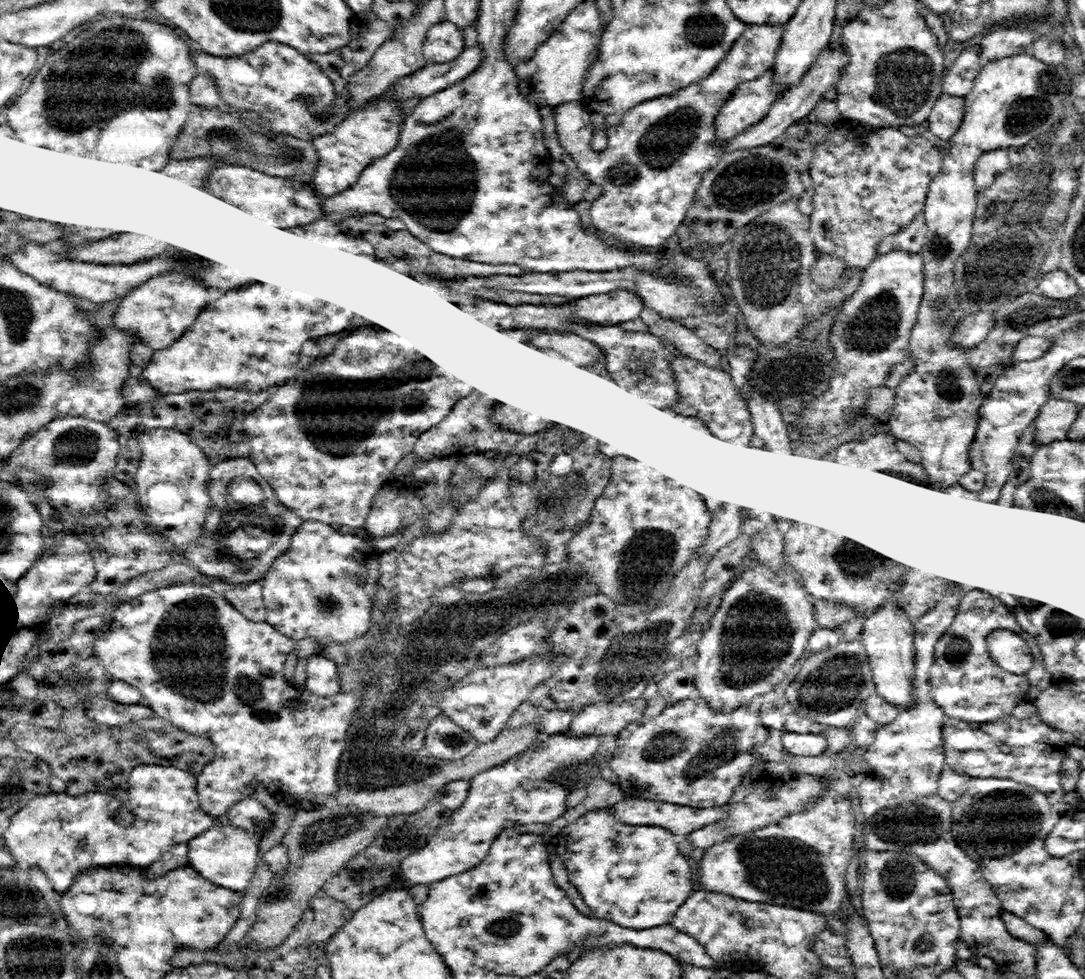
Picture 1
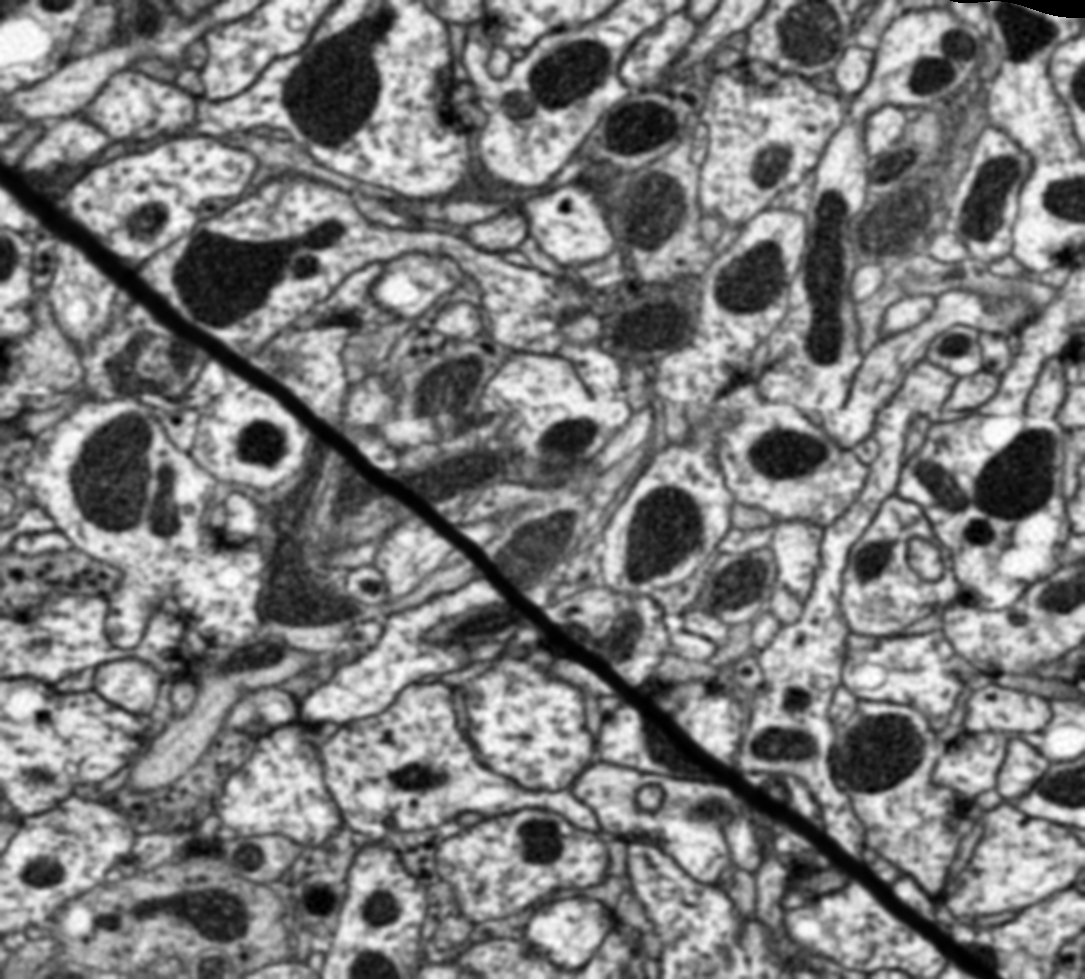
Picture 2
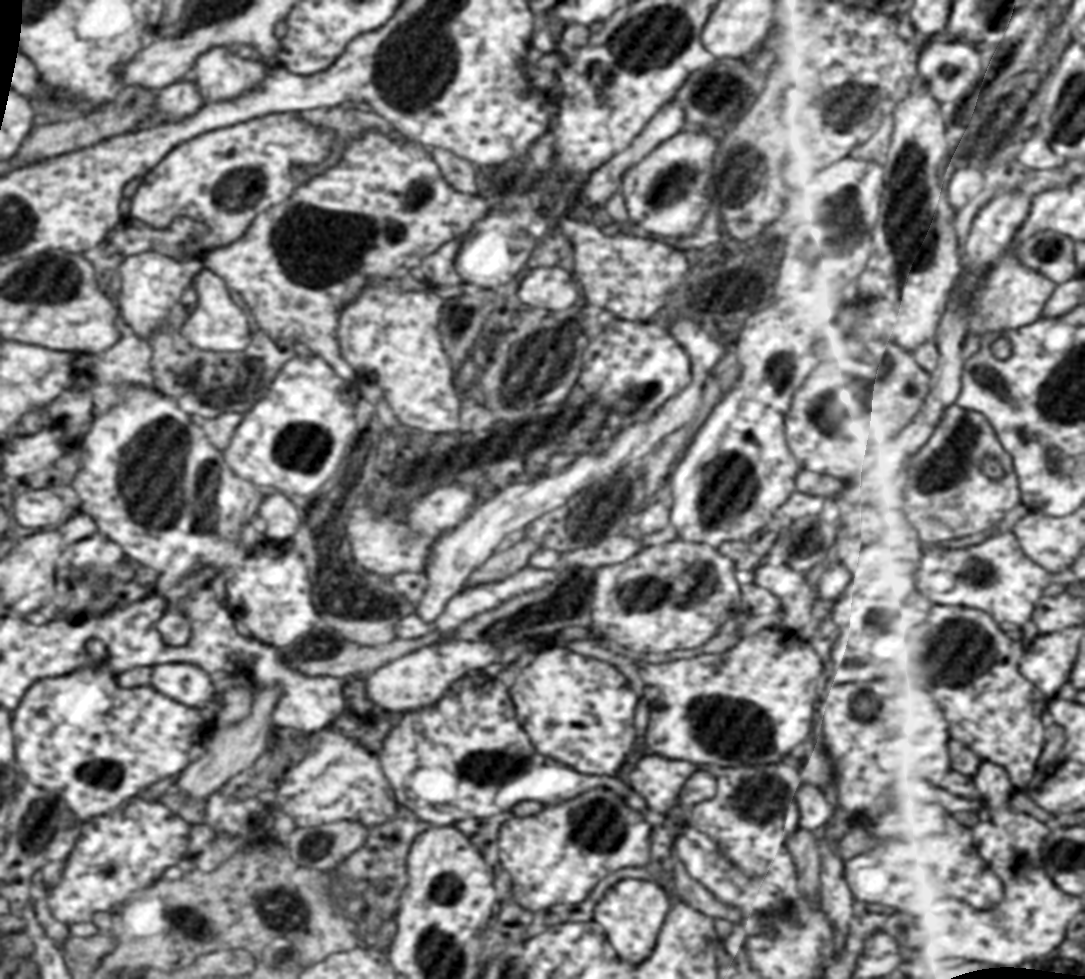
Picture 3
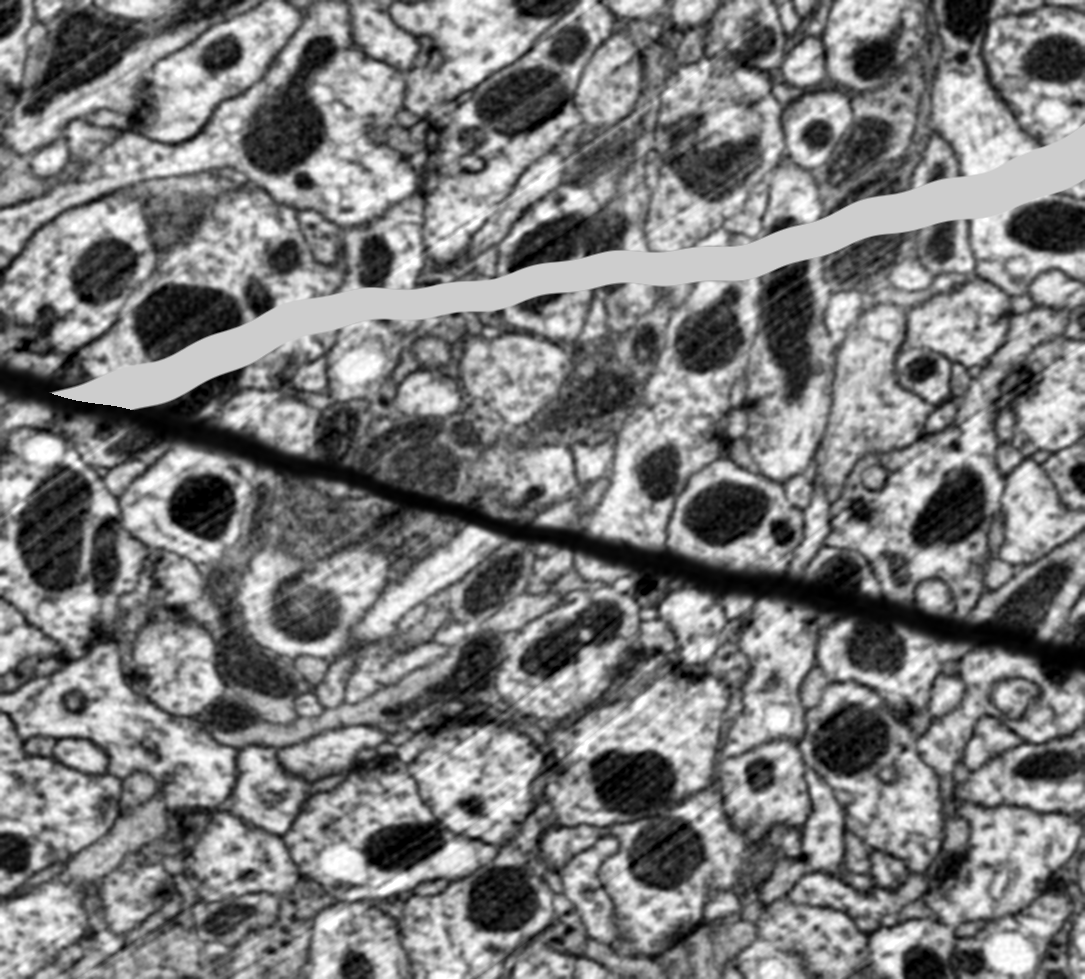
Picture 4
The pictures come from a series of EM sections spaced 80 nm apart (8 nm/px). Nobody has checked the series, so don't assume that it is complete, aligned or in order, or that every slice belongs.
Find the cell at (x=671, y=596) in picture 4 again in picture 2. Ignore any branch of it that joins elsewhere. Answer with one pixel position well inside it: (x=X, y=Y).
(x=706, y=625)

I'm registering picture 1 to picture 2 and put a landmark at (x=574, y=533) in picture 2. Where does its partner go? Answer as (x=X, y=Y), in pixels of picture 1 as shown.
(x=670, y=642)

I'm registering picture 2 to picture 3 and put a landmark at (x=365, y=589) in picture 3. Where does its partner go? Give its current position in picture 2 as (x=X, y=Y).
(x=319, y=592)

